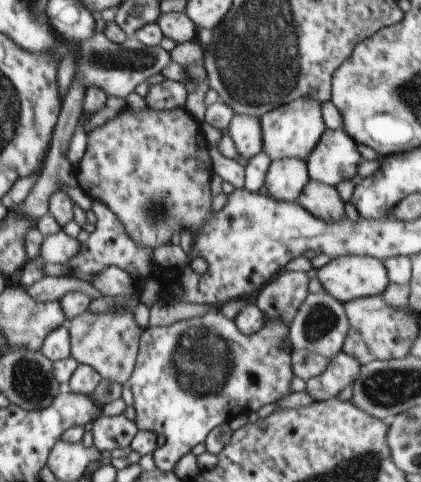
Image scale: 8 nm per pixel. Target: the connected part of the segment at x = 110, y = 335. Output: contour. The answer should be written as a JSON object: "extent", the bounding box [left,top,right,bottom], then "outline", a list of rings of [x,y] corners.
{"extent":[67,309,142,385],"outline":[[[113,309],[104,313],[84,312],[67,323],[68,334],[70,334],[71,357],[79,364],[90,366],[101,378],[124,385],[128,382],[130,374],[134,371],[136,356],[138,355],[138,342],[142,329],[136,323],[134,314],[127,309]]]}

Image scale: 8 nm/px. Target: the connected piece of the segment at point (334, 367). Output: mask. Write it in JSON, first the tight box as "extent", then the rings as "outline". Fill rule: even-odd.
{"extent":[306,352,360,402],"outline":[[[340,352],[330,358],[330,364],[326,370],[310,378],[307,383],[306,391],[315,402],[326,401],[335,398],[344,388],[352,385],[352,382],[360,376],[360,362]]]}

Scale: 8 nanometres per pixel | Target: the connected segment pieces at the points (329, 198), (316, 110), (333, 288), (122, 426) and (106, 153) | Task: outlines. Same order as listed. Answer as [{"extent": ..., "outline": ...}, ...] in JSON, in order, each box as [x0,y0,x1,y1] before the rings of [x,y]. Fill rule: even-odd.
[{"extent":[296,179,349,223],"outline":[[[310,179],[296,201],[310,214],[335,223],[349,217],[344,210],[344,202],[336,187]]]},{"extent":[259,98,327,162],"outline":[[[299,98],[259,117],[263,152],[267,153],[272,161],[295,158],[305,162],[327,129],[320,111],[321,104],[314,99]]]},{"extent":[317,255,389,303],"outline":[[[344,255],[336,257],[317,269],[317,274],[325,292],[340,303],[350,303],[350,300],[358,298],[383,295],[389,286],[388,273],[384,263],[371,256]]]},{"extent":[93,416,139,453],"outline":[[[100,416],[93,421],[94,447],[102,453],[130,447],[139,428],[126,416]]]},{"extent":[76,108,214,247],"outline":[[[129,108],[124,109],[114,120],[105,125],[95,128],[87,134],[87,149],[84,156],[76,164],[76,178],[79,187],[94,201],[105,204],[122,221],[127,235],[144,247],[161,247],[178,239],[180,232],[188,228],[192,230],[193,238],[198,231],[205,226],[205,222],[213,215],[210,213],[213,194],[211,193],[211,176],[214,173],[213,162],[209,153],[209,144],[204,134],[204,127],[199,124],[185,109],[174,109],[171,111],[155,111],[147,108],[140,114],[135,114]]]}]

